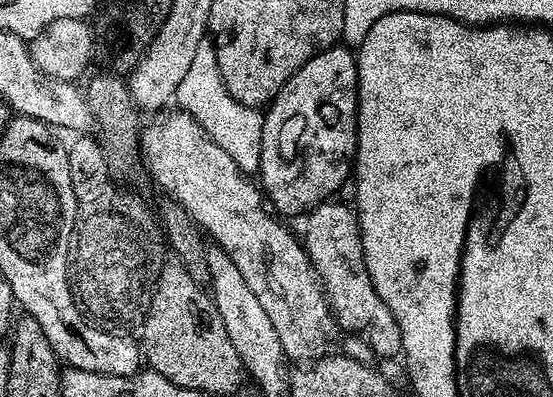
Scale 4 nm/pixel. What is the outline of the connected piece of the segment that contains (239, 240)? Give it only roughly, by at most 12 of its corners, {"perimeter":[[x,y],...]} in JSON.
{"perimeter":[[188,112],[152,178],[237,262],[288,361],[341,336],[304,245]]}

